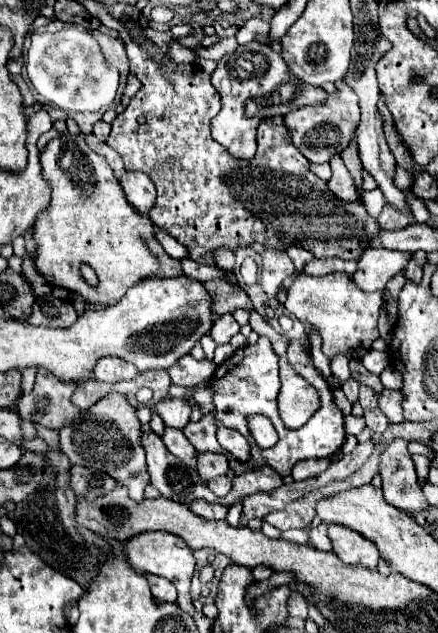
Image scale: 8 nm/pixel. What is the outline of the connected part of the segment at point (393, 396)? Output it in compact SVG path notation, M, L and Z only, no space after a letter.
M383 390L377 394L377 400L382 412L392 423L399 423L404 420L403 416L403 394L397 390Z

